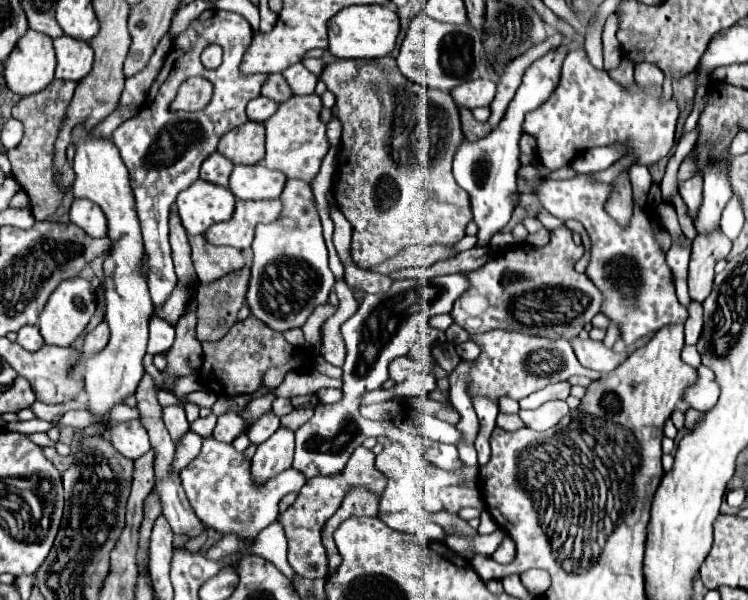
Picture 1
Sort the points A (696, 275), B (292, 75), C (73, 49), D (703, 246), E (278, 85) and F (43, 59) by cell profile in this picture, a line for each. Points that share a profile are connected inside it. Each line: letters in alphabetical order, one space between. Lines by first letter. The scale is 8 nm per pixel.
A D
B
C
E
F

